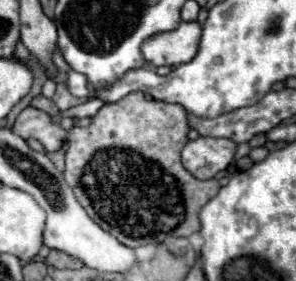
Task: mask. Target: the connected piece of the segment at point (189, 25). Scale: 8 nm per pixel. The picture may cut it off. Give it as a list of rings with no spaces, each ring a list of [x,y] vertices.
[[[181,22],[171,32],[147,38],[141,46],[143,58],[153,66],[179,66],[191,62],[197,54],[201,26],[197,22]]]

